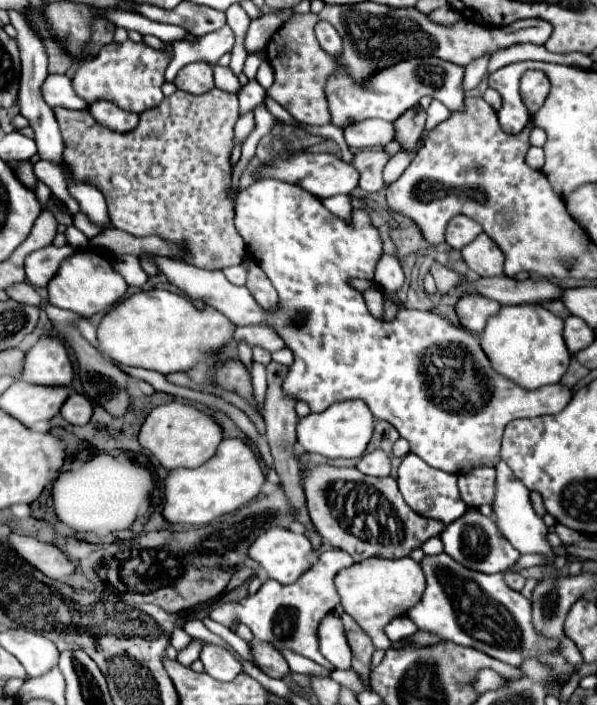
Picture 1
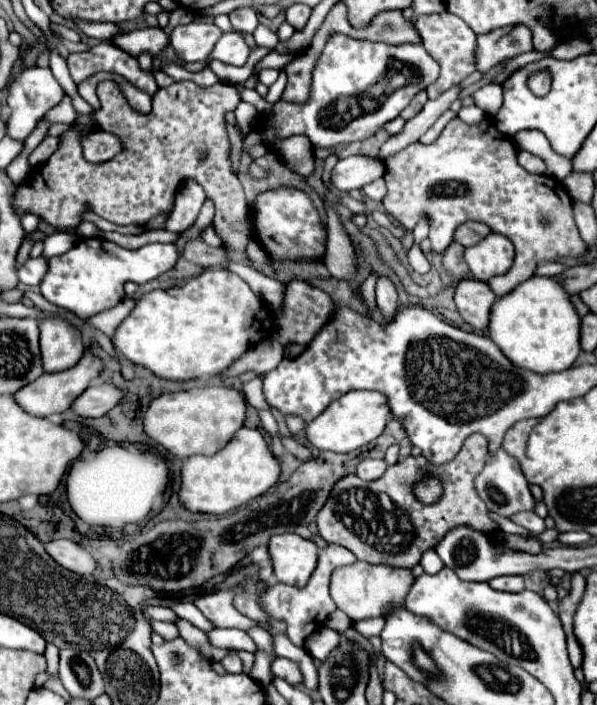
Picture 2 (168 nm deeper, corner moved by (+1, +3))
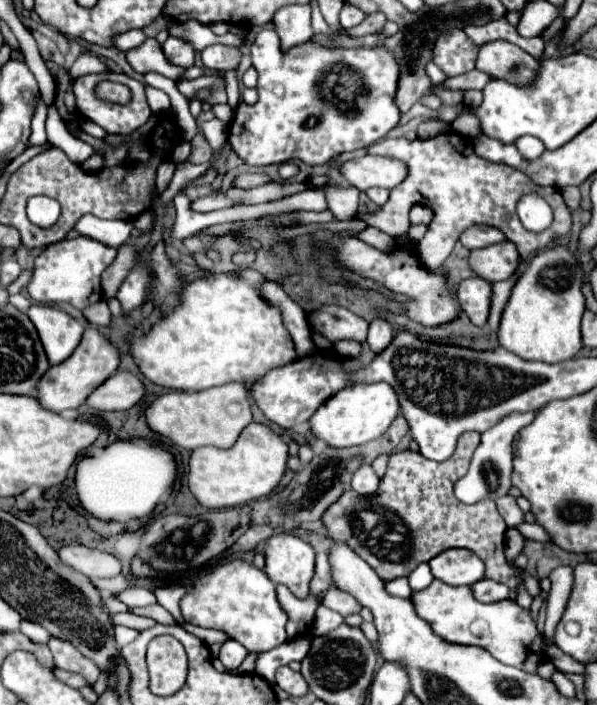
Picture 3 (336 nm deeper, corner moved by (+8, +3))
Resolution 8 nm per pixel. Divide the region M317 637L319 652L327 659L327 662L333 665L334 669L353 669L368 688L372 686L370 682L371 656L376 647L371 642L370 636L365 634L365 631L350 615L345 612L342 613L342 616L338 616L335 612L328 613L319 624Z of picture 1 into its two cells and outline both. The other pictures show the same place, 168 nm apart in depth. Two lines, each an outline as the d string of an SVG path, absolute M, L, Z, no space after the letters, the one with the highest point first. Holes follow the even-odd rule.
M328 613L317 630L319 652L334 669L350 669L352 652L340 616Z
M344 612L340 618L342 619L347 642L352 652L350 669L353 669L361 677L361 681L370 688L372 686L370 682L372 672L371 656L376 647L371 642L370 636L365 634L365 631L357 625L350 615Z

